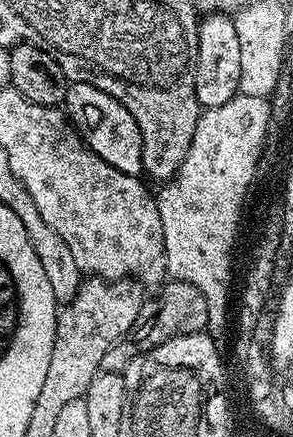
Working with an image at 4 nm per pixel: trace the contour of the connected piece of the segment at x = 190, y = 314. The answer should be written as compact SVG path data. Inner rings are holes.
M170 280L161 287L159 298L151 297L143 302L142 311L137 320L137 325L130 330L108 352L104 352L102 370L113 374L125 371L126 365L133 358L164 344L164 340L173 338L176 334L197 334L209 327L208 302L204 300L204 292L196 288L190 282ZM154 298L154 299L153 299Z

